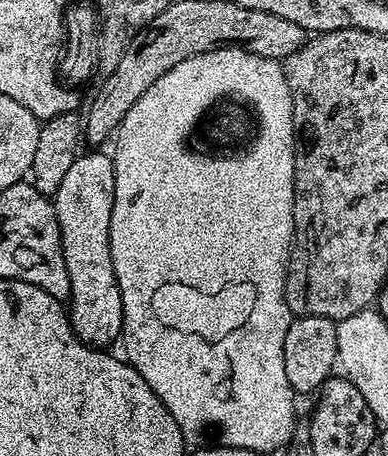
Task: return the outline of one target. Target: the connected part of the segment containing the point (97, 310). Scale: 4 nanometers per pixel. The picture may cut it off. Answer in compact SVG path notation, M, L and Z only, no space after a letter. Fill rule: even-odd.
M79 153L68 168L60 188L52 196L54 211L62 233L64 264L68 264L70 297L68 313L74 335L86 346L110 348L119 341L124 320L120 284L112 268L110 221L114 203L114 159L109 153Z

